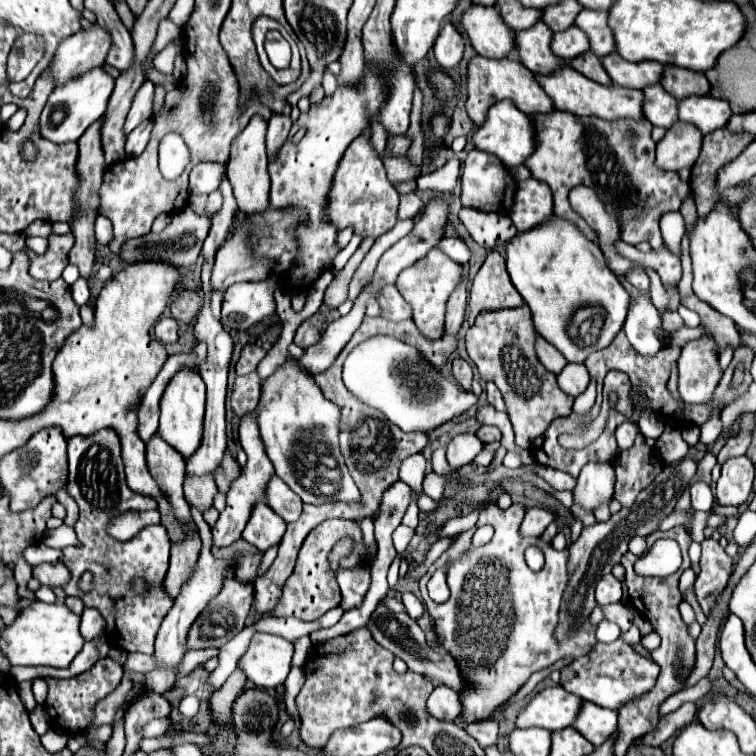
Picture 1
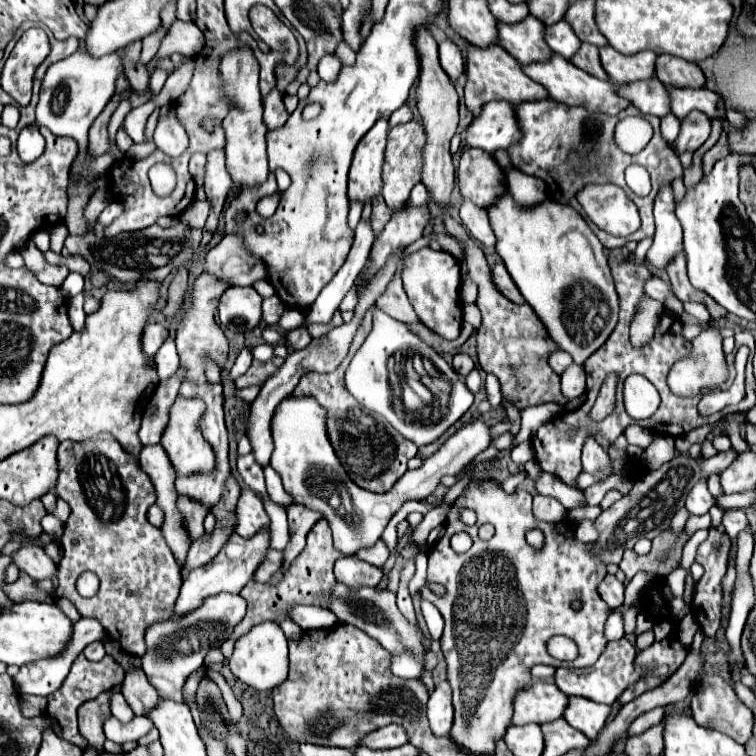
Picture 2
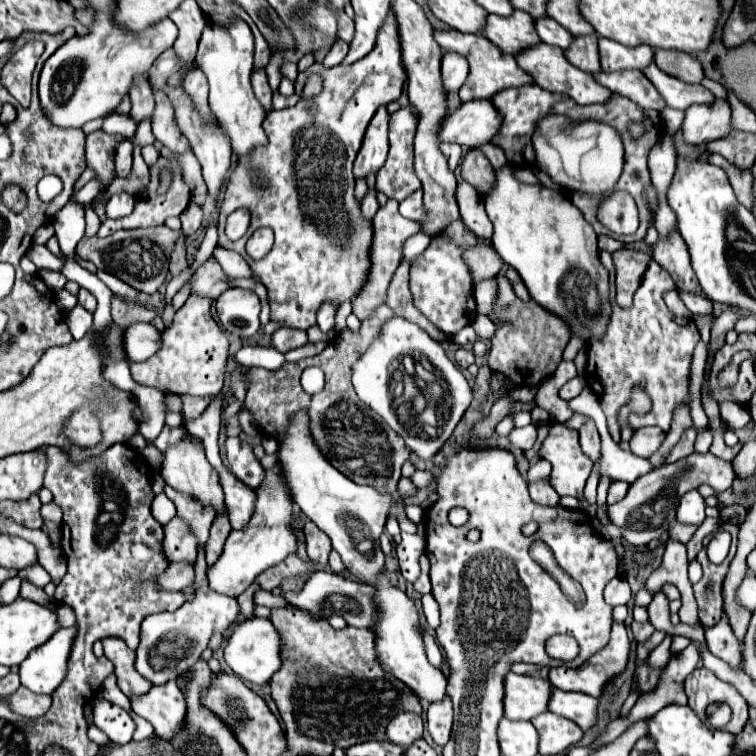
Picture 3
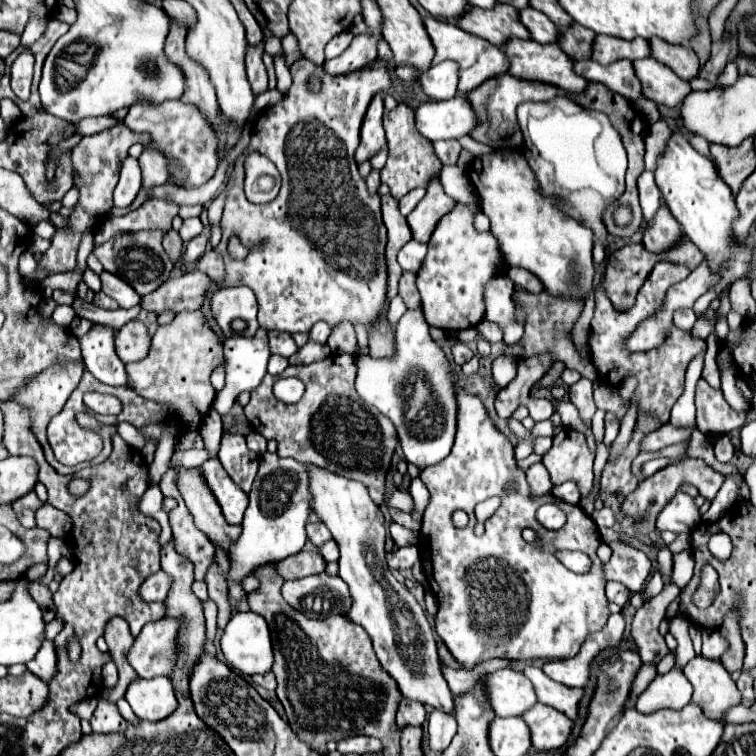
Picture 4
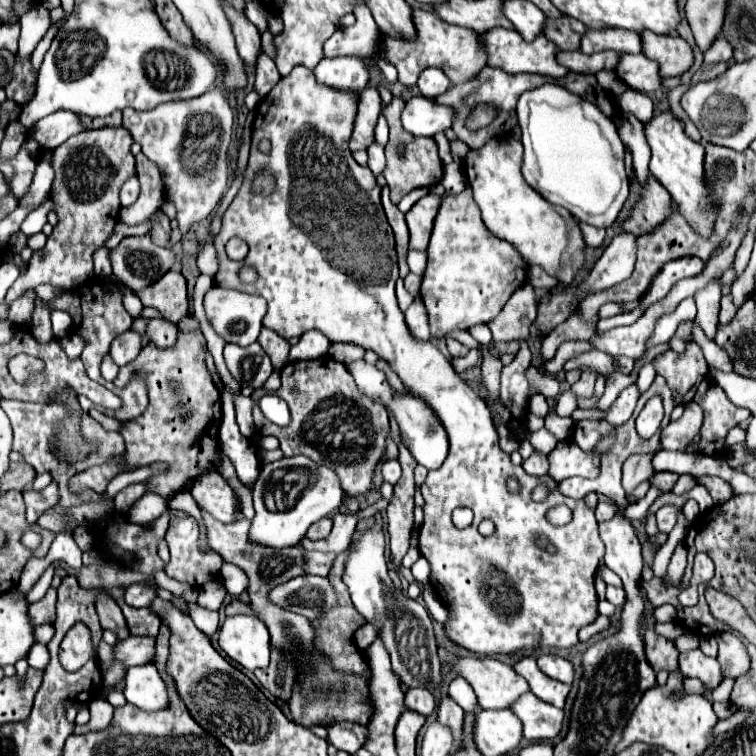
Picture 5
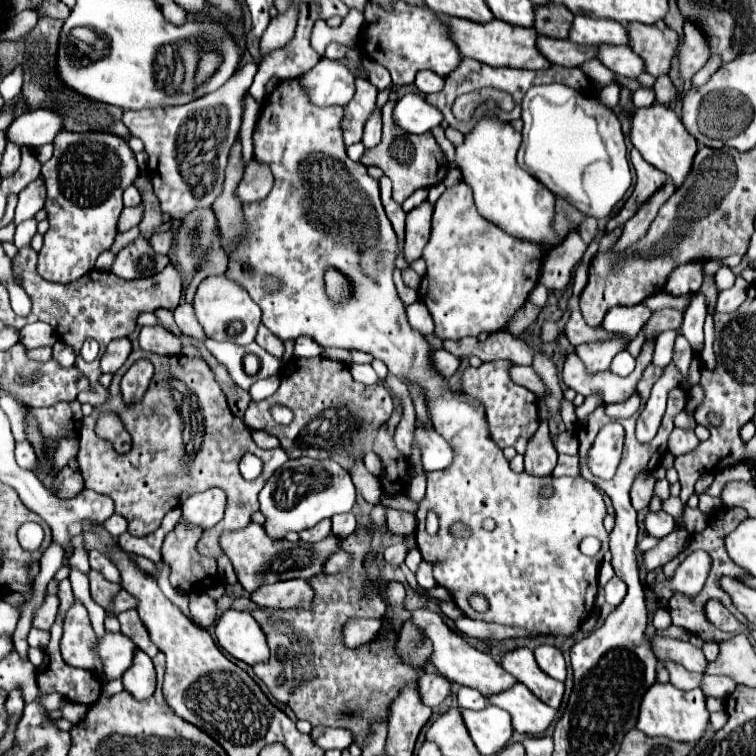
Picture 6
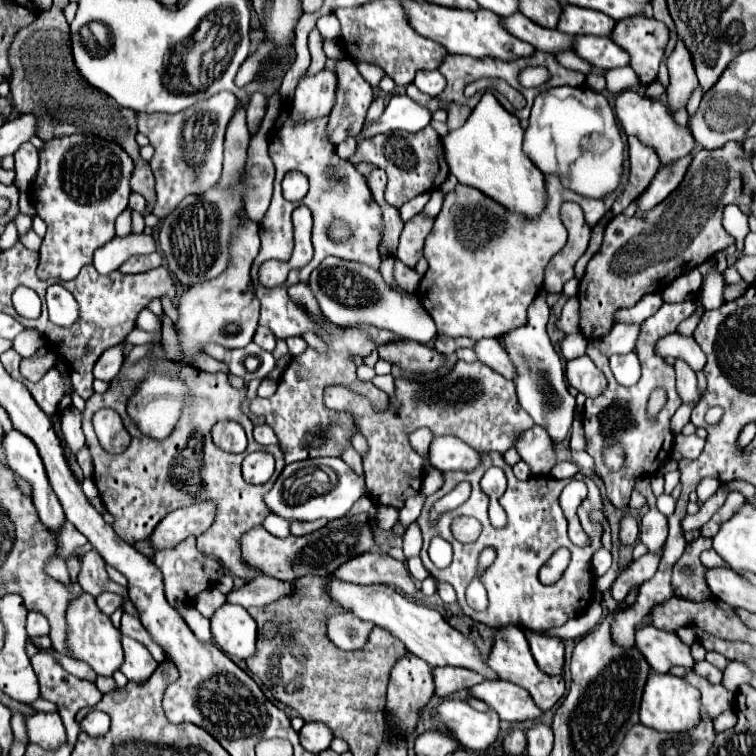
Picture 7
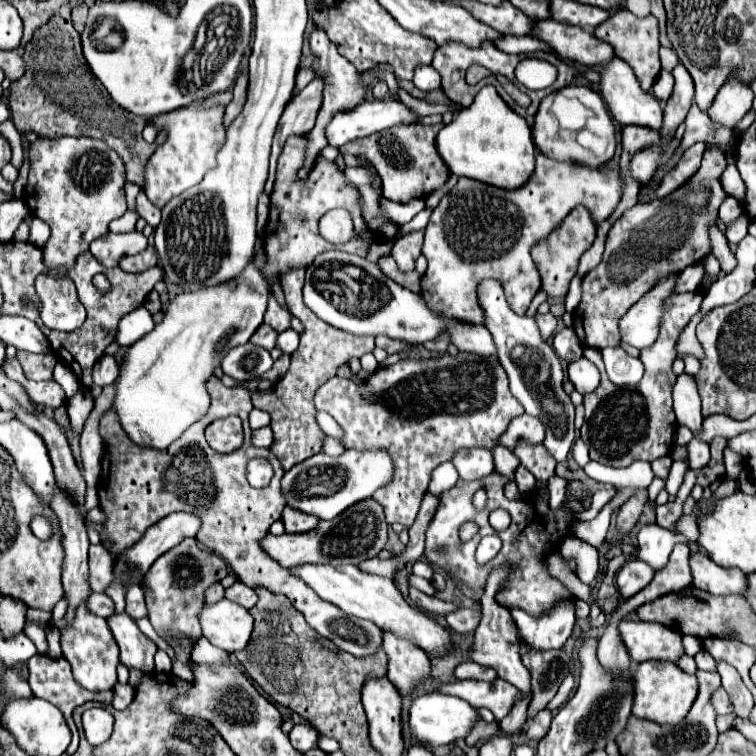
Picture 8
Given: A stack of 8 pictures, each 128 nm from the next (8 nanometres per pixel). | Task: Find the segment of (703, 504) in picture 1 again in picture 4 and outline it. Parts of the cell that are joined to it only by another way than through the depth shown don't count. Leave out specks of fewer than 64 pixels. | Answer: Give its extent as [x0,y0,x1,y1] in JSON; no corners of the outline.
[656,492,700,534]

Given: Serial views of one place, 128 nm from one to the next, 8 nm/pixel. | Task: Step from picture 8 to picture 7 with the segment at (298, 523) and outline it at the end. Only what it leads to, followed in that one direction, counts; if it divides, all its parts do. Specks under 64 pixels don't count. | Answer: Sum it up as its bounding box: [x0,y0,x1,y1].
[290,520,326,536]

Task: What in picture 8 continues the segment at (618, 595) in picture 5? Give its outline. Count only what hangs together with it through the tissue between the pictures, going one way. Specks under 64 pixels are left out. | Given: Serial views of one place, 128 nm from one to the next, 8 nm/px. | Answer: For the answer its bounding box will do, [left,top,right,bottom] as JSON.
[616,560,654,598]

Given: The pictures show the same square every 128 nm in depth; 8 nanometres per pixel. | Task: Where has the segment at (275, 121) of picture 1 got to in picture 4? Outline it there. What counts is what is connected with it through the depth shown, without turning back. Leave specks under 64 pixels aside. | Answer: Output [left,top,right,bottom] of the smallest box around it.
[246,42,268,94]

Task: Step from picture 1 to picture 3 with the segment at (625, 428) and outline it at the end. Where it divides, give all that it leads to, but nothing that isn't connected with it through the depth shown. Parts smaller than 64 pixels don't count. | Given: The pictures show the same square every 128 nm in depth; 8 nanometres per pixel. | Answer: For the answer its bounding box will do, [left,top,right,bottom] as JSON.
[630,427,666,458]

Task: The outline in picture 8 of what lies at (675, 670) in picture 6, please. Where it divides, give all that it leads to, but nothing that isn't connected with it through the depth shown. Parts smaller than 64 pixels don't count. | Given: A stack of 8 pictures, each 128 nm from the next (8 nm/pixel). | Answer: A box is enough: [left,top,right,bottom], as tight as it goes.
[712,688,734,714]

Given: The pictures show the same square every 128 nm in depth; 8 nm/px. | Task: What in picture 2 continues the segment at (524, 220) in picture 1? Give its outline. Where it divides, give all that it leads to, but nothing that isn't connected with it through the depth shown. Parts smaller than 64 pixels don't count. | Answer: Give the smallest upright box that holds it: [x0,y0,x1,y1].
[506,168,548,206]

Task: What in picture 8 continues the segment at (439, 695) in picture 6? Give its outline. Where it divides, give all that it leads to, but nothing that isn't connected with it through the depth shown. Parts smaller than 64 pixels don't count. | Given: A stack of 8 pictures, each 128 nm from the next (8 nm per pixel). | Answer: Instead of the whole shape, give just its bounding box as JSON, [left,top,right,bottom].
[454,662,498,682]

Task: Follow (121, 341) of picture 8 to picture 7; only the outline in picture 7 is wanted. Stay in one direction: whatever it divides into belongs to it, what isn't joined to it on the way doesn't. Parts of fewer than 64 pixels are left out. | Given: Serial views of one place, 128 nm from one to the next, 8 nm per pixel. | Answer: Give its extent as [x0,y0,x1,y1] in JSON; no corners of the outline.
[136,308,160,332]

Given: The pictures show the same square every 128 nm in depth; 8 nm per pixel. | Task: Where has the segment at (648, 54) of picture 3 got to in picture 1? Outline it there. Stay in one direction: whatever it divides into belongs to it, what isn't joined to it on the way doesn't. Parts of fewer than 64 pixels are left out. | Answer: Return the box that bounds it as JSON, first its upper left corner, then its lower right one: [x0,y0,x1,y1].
[602,52,664,90]

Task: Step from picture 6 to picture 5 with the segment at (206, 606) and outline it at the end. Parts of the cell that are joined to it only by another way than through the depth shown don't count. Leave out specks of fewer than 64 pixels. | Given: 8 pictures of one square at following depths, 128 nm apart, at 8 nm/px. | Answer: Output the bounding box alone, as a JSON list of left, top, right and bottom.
[188,602,218,636]

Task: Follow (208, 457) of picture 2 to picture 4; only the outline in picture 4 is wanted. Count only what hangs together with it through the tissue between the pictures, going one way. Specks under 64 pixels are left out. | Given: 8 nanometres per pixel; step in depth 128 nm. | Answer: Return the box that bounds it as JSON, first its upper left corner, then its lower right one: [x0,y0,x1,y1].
[176,468,242,554]

